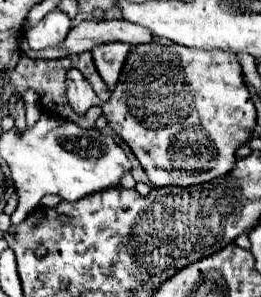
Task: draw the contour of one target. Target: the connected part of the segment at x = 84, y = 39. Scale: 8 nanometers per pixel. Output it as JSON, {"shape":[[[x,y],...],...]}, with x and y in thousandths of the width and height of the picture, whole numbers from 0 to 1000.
{"shape":[[[345,67],[345,74],[307,74],[284,88],[261,114],[261,128],[222,155],[222,162],[176,162],[153,182],[130,182],[123,195],[245,195],[276,182],[314,182],[360,168],[375,148],[414,148],[414,141],[490,141],[506,155],[521,148],[567,148],[582,141],[590,114],[552,94],[521,88],[475,67]]]}

